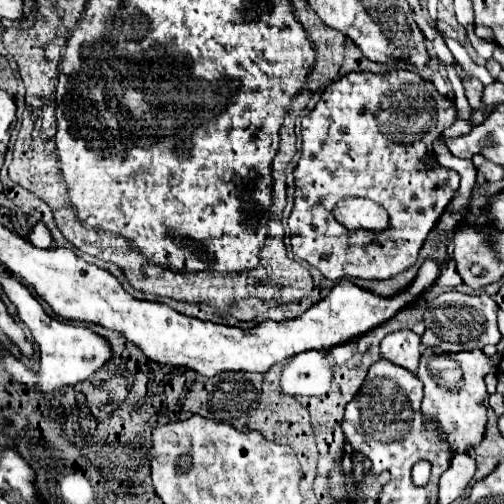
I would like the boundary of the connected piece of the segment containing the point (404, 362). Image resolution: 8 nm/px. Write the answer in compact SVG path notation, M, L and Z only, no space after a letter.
M412 330L392 332L382 338L380 354L382 354L382 358L390 360L392 364L398 364L402 368L408 368L410 372L416 372L418 360L422 356L420 336L414 334Z

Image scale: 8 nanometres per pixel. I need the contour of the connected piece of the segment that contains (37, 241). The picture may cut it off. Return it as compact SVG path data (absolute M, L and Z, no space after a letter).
M38 222L36 226L32 226L32 230L30 230L30 234L28 234L26 238L28 238L28 242L34 244L36 248L50 248L52 242L54 242L50 230L48 230L46 224L42 224L42 222Z

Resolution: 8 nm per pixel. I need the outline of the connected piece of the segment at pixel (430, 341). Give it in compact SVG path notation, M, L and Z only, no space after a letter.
M460 292L440 294L424 312L426 332L422 334L422 344L426 348L442 348L444 352L474 350L484 348L486 344L498 344L502 334L498 330L496 312L498 304L492 296L466 296Z

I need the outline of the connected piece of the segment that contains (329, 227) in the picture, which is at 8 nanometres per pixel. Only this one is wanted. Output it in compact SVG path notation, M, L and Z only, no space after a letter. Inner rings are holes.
M394 70L384 76L370 72L350 72L324 90L316 108L302 118L302 156L294 169L296 194L294 210L288 220L292 252L318 268L328 280L342 280L346 276L382 280L410 268L416 262L418 250L422 248L426 236L432 232L458 190L458 172L442 166L422 168L422 164L432 156L432 142L442 136L454 118L454 104L440 96L430 80L424 80L418 72L412 70ZM386 132L416 132L416 142L408 144L394 140ZM350 196L378 202L390 216L386 232L344 228L334 218L334 208L340 200Z

